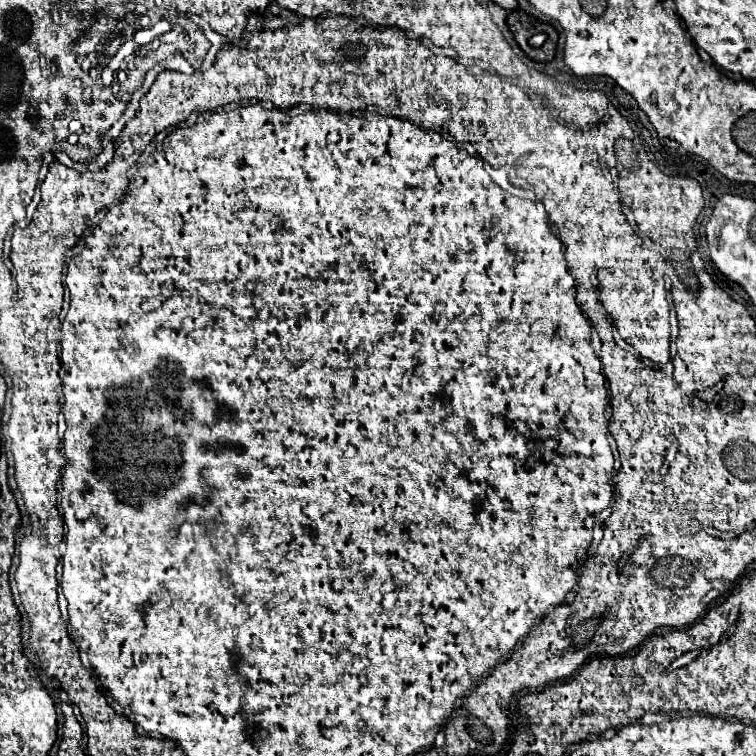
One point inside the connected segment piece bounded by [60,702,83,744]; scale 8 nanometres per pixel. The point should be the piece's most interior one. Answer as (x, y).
(72, 729)

